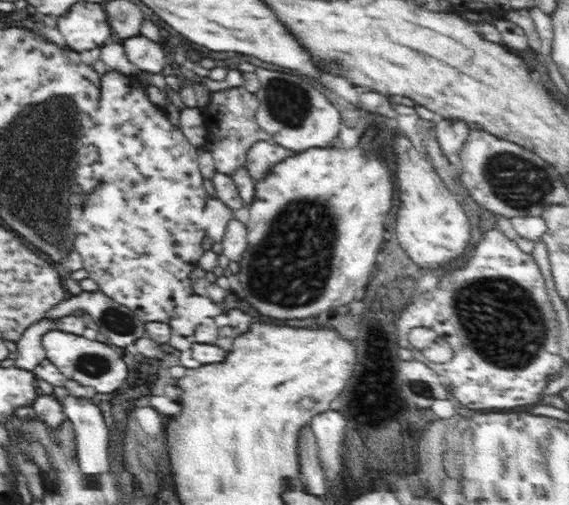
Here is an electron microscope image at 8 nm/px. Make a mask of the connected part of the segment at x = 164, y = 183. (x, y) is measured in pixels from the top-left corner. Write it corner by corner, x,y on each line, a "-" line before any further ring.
110,70
107,73
101,73
98,77
101,77
99,79
101,81
101,87
99,87
99,111
101,111
101,119
103,119
101,121
103,141
97,147
99,147
101,163
107,169
107,173
105,173
105,177
101,177
101,182
93,189
93,193
87,197
87,201
85,201
85,205
82,207
83,220
80,223
83,225
83,228
81,228
79,233
76,233
74,250
77,250
77,253
81,255
83,268
87,270
88,278
95,281
105,295
109,295
117,303
132,309
133,313
144,323
168,323
170,317
175,315
177,307
187,307
187,299
191,295
195,295
190,275
197,267
197,262
204,252
201,243
203,243
203,237
206,236
206,233
203,233
203,229
201,229
203,220
197,219
197,217
203,216
199,215
199,211
193,209
193,207
203,207
207,203
208,194
205,192
205,188
203,188
204,178
201,176
201,172
199,172
199,161
204,159
205,155
198,147
191,144
179,127
171,124
163,108
153,104
147,98
147,94
142,91
141,85
134,75
123,75
121,72

